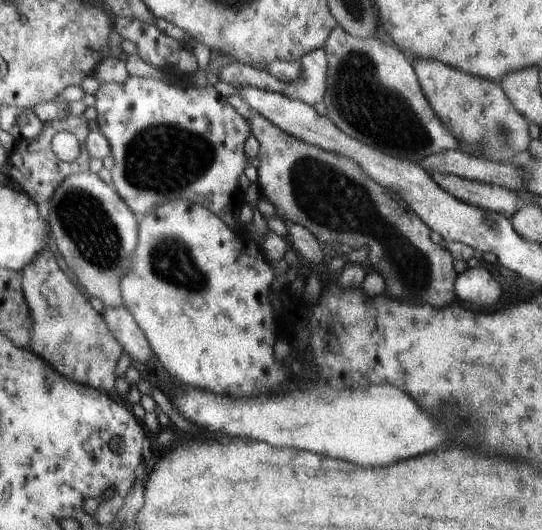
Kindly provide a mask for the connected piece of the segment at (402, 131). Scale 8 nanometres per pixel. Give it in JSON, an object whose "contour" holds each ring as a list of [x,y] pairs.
{"contour":[[[336,26],[322,49],[328,58],[324,107],[327,109],[327,116],[340,131],[368,147],[380,150],[383,154],[418,164],[433,153],[459,149],[459,139],[451,134],[451,130],[428,105],[420,91],[412,65],[396,47],[386,45],[376,37],[364,39],[353,36]]]}

